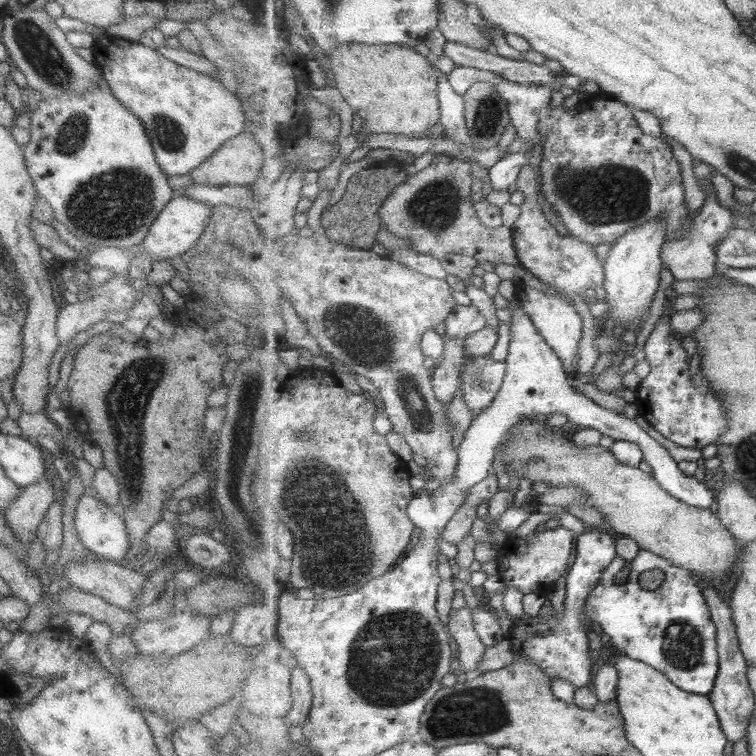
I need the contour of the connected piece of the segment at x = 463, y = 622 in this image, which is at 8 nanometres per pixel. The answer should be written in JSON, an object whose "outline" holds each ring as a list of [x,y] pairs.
{"outline":[[[466,606],[460,610],[451,610],[448,626],[460,649],[460,666],[466,668],[470,677],[481,674],[480,664],[487,646],[477,631],[474,609]]]}

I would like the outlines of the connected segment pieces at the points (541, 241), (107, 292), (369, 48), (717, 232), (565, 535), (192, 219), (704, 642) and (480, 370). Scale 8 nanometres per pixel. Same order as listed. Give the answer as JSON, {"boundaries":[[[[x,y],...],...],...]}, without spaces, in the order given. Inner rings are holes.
{"boundaries":[[[[526,163],[518,179],[517,186],[525,194],[522,205],[523,213],[515,224],[515,240],[523,267],[532,272],[543,284],[563,289],[568,293],[585,294],[590,289],[605,287],[607,280],[606,262],[600,260],[594,245],[567,234],[562,236],[556,226],[546,218],[540,205],[540,184],[538,184],[539,170],[534,165]]],[[[126,273],[116,274],[113,278],[110,278],[106,283],[100,286],[86,286],[87,289],[91,290],[93,297],[91,300],[86,300],[81,296],[81,301],[77,304],[67,304],[65,308],[59,310],[57,319],[57,338],[59,339],[59,344],[67,345],[70,343],[75,335],[80,332],[84,332],[92,325],[99,323],[102,320],[107,320],[107,315],[110,313],[125,313],[128,309],[132,309],[139,299],[143,296],[143,293],[136,292],[136,290],[129,284],[131,277]]],[[[342,44],[338,48],[334,48],[334,52],[327,56],[331,61],[331,68],[334,68],[332,72],[336,72],[336,81],[337,88],[341,91],[341,94],[344,96],[345,100],[352,106],[355,114],[358,114],[361,118],[365,120],[364,126],[370,130],[372,133],[378,134],[405,134],[409,138],[426,138],[431,136],[429,131],[432,126],[440,123],[440,118],[442,118],[441,112],[441,84],[440,82],[440,71],[435,66],[432,66],[431,59],[432,56],[426,57],[419,54],[418,50],[414,47],[407,46],[406,44]]],[[[701,179],[702,187],[706,190],[706,200],[705,206],[702,208],[701,213],[696,218],[696,225],[694,225],[694,230],[688,236],[684,236],[679,240],[667,241],[664,244],[665,248],[663,249],[663,260],[665,265],[671,269],[676,280],[694,280],[694,281],[708,281],[709,279],[714,279],[718,272],[718,254],[716,254],[716,248],[722,240],[726,240],[726,236],[736,230],[736,214],[732,214],[732,209],[728,209],[722,204],[720,204],[717,194],[713,193],[714,185],[710,179]]],[[[564,526],[539,533],[533,532],[525,538],[511,534],[498,553],[499,574],[507,587],[518,587],[524,591],[524,594],[530,594],[530,591],[540,593],[539,590],[544,586],[556,584],[562,576],[564,578],[569,574],[572,552],[577,542],[576,534]]],[[[175,194],[159,212],[142,245],[151,254],[154,262],[182,256],[198,242],[200,235],[208,226],[210,216],[212,216],[212,207],[208,204],[198,202],[186,195]]],[[[642,549],[638,558],[633,560],[627,580],[621,585],[616,582],[616,576],[628,566],[628,559],[618,555],[612,566],[602,576],[601,583],[590,595],[586,604],[588,615],[592,616],[598,629],[606,632],[611,637],[612,644],[621,649],[628,656],[636,660],[650,664],[666,673],[670,680],[674,681],[686,692],[709,696],[717,687],[717,678],[721,671],[721,652],[719,651],[719,628],[713,619],[713,612],[706,598],[702,580],[688,568],[682,568],[655,552]],[[660,568],[666,576],[662,585],[653,591],[642,588],[642,574],[648,570]]],[[[477,357],[463,369],[463,394],[466,405],[475,417],[490,407],[499,396],[508,374],[508,362]]]]}

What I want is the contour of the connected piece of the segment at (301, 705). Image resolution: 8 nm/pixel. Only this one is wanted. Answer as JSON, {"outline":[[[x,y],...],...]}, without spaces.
{"outline":[[[298,668],[294,670],[294,698],[296,698],[296,706],[294,706],[294,712],[290,712],[290,720],[292,724],[290,726],[296,726],[293,728],[297,731],[302,731],[300,726],[308,723],[308,716],[310,716],[310,710],[314,704],[314,692],[312,692],[312,684],[310,684],[310,676],[306,674],[306,670]]]}

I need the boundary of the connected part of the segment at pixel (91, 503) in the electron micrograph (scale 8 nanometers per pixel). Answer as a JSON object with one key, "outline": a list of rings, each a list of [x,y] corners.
{"outline":[[[86,492],[82,494],[78,500],[74,522],[78,539],[87,550],[98,554],[98,558],[106,556],[110,560],[122,560],[128,552],[130,545],[123,515],[114,507],[104,504],[101,499]]]}

